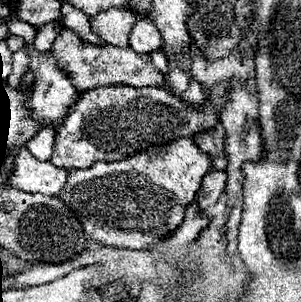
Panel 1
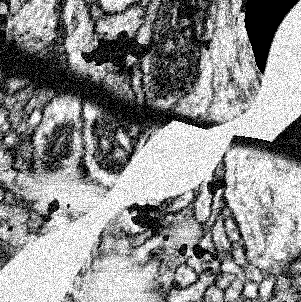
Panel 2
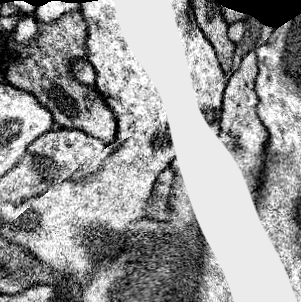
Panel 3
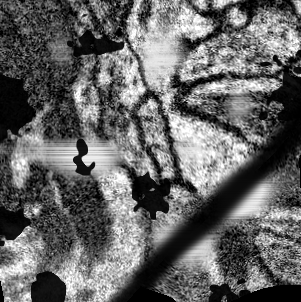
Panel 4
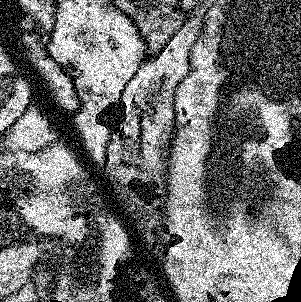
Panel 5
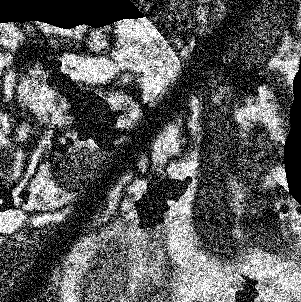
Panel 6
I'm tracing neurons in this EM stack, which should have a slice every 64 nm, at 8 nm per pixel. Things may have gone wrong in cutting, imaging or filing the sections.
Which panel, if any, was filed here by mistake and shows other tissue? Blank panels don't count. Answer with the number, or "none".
2

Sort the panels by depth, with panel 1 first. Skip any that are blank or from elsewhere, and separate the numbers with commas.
1, 6, 4, 5, 3

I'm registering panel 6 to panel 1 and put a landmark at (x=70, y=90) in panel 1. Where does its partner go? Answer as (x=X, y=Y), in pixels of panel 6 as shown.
(x=43, y=129)

